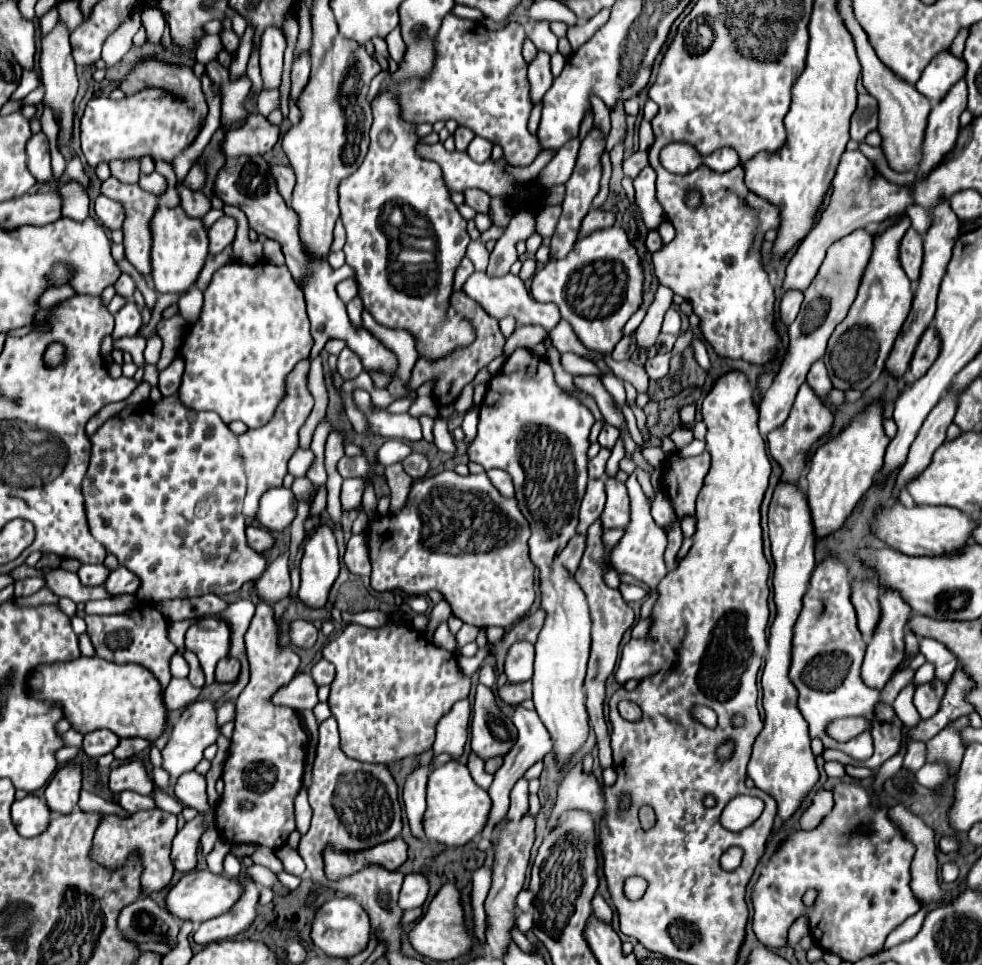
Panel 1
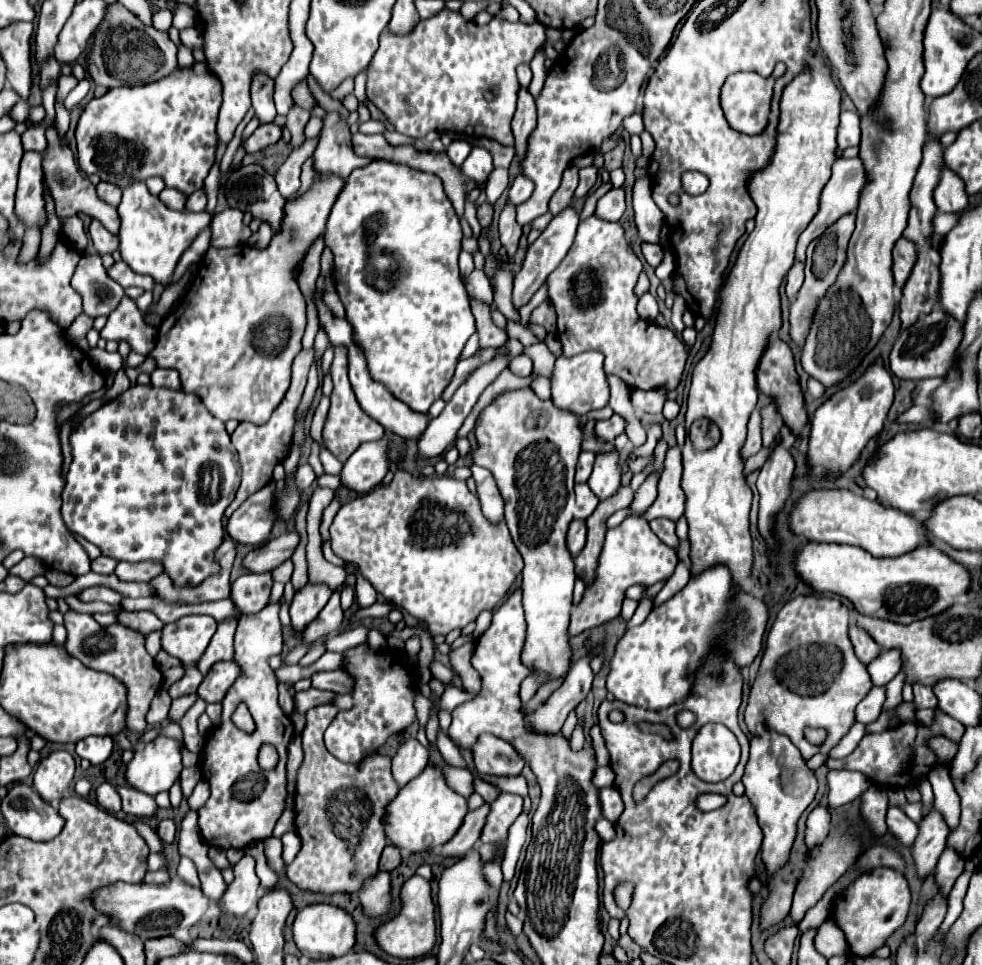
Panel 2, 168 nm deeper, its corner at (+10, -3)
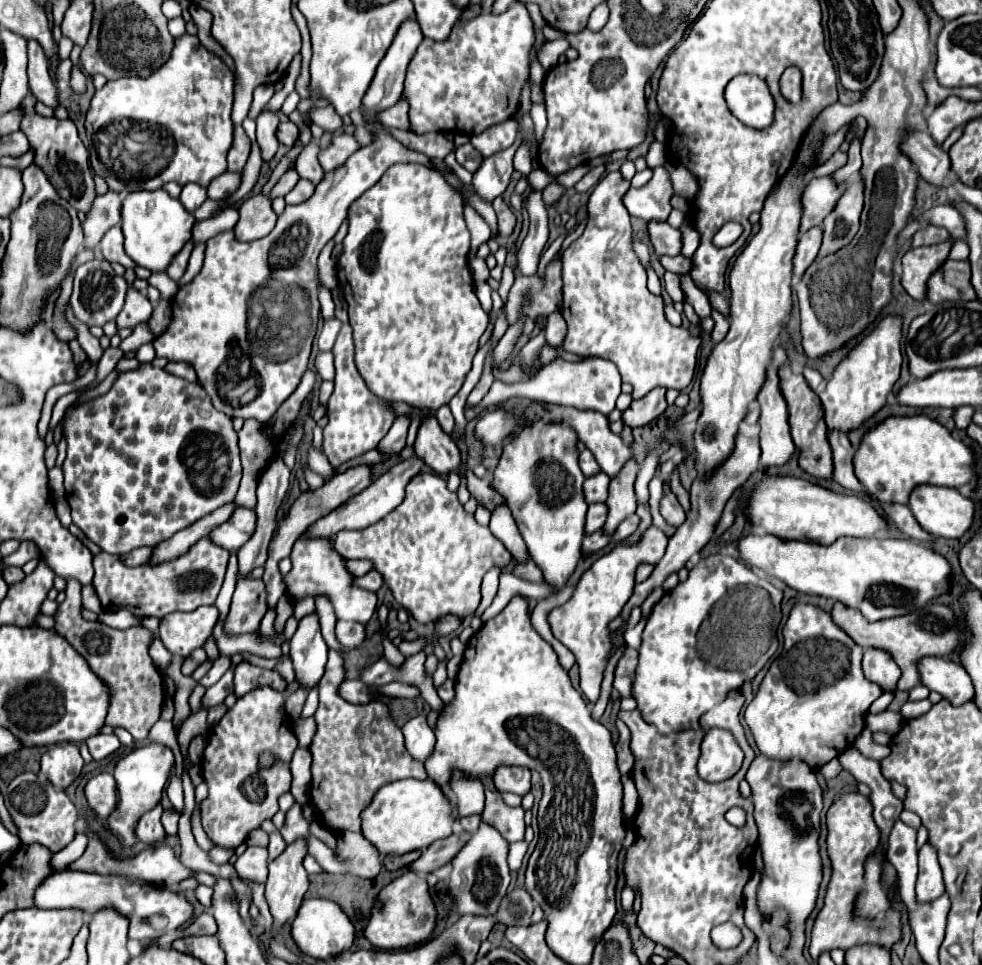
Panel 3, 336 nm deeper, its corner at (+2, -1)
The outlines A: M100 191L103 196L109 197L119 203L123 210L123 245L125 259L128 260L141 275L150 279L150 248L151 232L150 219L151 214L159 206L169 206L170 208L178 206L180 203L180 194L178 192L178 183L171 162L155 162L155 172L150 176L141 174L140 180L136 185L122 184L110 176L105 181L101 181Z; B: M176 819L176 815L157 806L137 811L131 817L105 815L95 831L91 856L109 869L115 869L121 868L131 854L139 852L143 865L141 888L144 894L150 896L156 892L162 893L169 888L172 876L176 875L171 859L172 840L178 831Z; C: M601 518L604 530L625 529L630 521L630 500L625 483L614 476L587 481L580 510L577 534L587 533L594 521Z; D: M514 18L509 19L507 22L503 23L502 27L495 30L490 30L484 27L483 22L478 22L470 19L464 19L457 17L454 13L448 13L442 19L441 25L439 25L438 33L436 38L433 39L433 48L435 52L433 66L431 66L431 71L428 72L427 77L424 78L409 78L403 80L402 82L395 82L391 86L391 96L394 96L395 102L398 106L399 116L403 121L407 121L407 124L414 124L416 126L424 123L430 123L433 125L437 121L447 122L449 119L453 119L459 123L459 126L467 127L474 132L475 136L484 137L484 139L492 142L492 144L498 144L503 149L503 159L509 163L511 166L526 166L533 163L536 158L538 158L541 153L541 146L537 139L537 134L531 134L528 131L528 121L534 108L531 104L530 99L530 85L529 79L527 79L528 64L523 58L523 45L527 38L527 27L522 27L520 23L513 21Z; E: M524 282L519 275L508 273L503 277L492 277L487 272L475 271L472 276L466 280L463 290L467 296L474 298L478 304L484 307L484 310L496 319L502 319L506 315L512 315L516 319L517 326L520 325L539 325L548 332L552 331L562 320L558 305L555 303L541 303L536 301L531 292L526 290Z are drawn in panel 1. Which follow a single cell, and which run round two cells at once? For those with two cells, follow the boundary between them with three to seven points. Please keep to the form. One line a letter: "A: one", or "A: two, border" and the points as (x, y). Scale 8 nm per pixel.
A: two, border (155, 172), (159, 172), (167, 181), (163, 195), (152, 194), (138, 184)
B: one
C: two, border (604, 479), (606, 500), (600, 515), (601, 517)
D: one
E: one

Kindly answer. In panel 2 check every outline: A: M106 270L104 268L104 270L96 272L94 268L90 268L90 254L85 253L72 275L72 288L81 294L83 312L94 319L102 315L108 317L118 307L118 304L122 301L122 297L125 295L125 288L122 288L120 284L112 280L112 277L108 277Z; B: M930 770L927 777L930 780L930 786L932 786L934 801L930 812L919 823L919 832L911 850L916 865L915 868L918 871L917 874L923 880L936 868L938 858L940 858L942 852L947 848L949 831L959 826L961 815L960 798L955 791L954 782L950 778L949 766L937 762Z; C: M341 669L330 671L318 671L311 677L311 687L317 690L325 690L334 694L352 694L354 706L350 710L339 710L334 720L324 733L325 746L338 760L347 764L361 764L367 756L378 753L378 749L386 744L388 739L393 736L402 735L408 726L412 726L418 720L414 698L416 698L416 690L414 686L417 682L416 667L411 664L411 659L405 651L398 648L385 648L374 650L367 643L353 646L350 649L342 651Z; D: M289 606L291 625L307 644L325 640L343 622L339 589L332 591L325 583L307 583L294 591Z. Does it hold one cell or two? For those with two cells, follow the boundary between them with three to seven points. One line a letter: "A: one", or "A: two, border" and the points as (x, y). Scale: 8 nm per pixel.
A: one
B: two, border (932, 807), (943, 817), (943, 821), (949, 830)
C: two, border (340, 669), (352, 680), (349, 692)
D: two, border (333, 591), (329, 600), (300, 634)

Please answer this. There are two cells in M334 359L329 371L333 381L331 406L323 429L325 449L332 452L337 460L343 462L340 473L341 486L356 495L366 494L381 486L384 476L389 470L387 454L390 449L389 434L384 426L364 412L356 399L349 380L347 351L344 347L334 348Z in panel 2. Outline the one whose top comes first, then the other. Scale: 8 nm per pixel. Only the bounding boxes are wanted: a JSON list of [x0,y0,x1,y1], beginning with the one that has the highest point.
[[323,347,388,462],[340,437,390,495]]

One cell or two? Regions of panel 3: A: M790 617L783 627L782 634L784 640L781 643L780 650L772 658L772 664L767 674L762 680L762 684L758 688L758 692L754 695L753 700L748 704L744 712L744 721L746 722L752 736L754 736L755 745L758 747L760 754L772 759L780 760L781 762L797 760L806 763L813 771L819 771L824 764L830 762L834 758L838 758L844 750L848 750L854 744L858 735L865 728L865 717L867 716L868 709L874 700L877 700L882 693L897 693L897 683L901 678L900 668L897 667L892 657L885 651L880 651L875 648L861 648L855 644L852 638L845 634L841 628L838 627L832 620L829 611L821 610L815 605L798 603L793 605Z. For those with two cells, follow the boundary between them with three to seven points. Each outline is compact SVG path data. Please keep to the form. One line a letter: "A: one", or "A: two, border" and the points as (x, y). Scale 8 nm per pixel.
A: two, border (865, 649), (860, 662), (862, 672), (883, 692)

